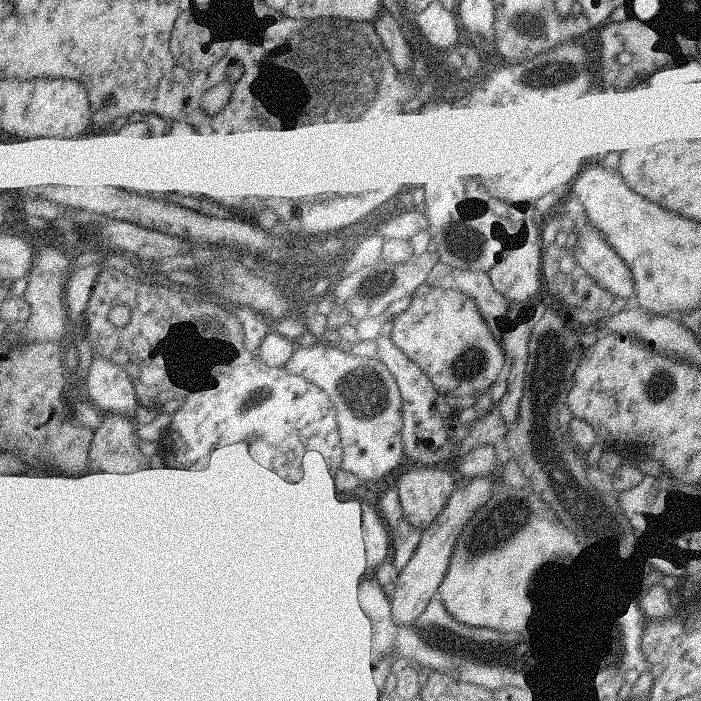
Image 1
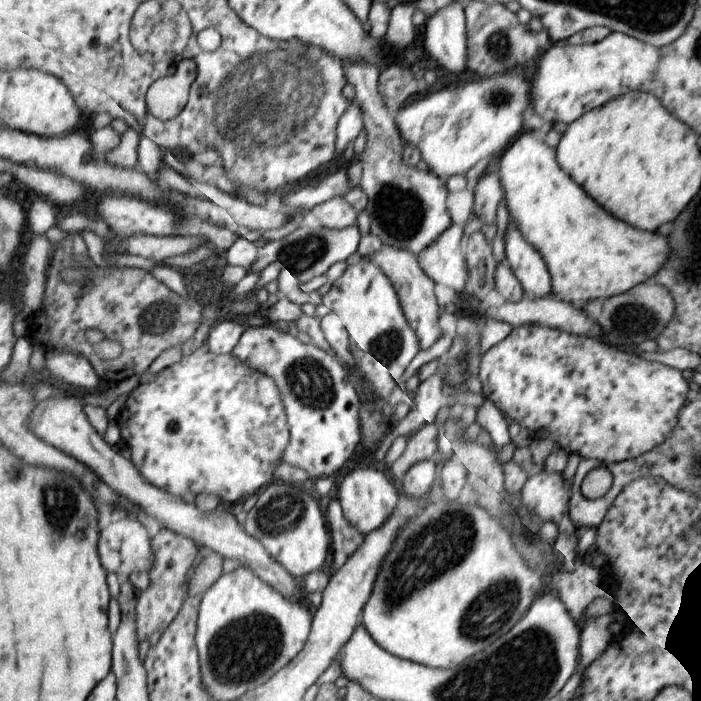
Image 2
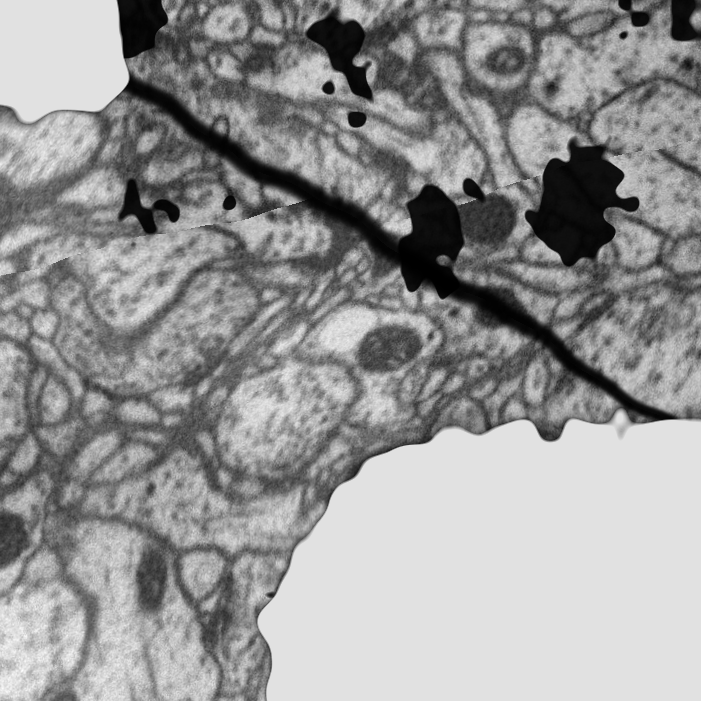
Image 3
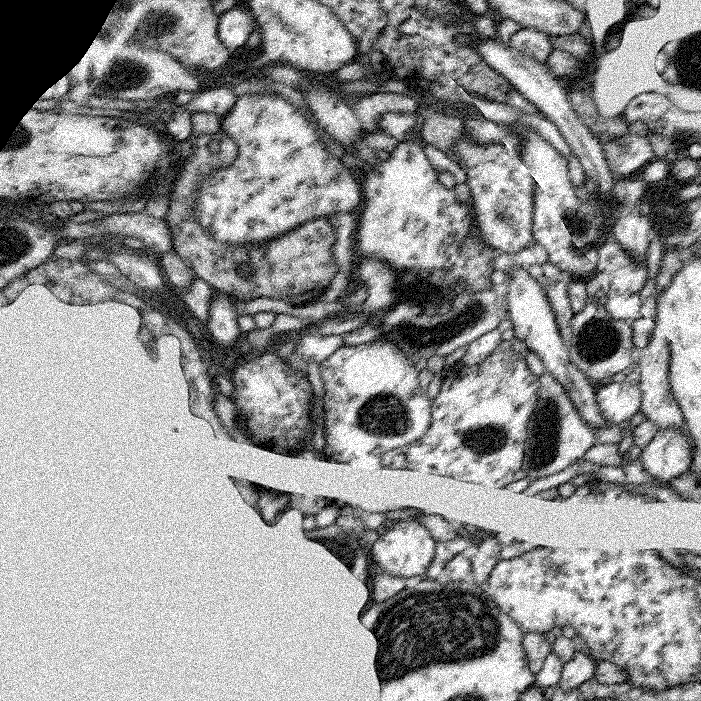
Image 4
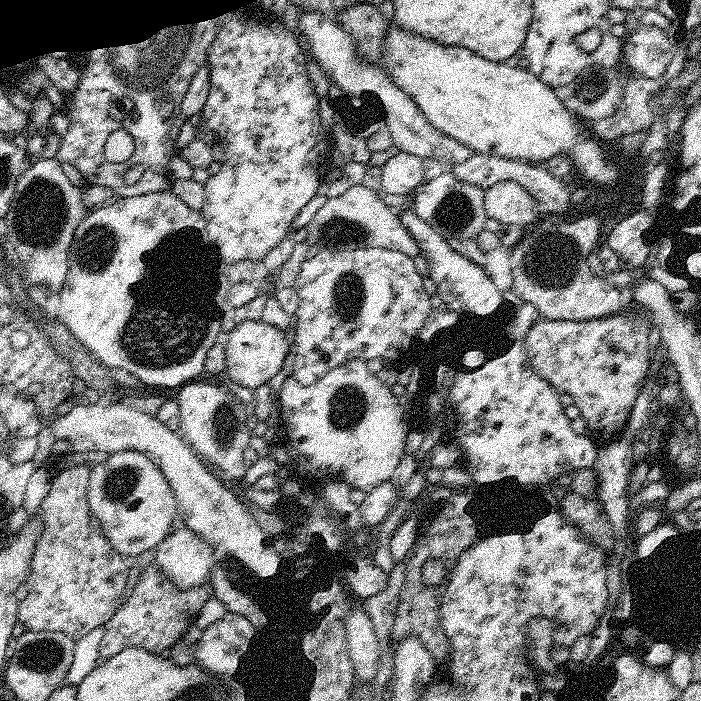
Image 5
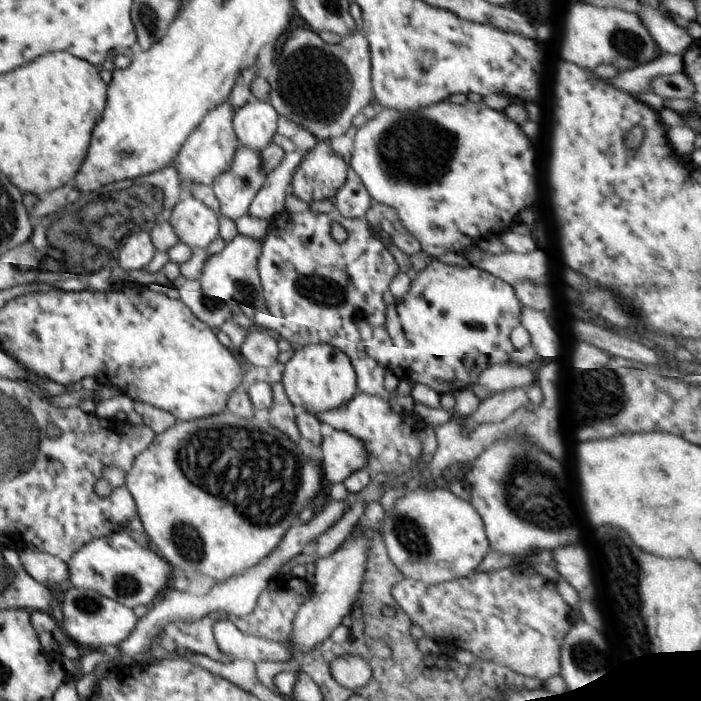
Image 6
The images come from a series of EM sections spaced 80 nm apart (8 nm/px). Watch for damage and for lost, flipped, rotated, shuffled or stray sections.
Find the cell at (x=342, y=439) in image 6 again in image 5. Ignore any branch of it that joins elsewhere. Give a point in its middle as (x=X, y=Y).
(x=211, y=421)

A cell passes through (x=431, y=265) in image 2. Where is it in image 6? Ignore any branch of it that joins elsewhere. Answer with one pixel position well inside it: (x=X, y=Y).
(x=194, y=225)

